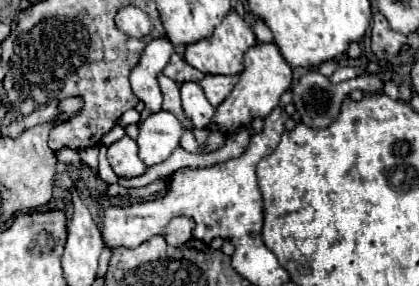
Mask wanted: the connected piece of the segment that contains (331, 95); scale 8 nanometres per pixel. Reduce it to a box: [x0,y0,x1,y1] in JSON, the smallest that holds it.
[292,71,384,129]

